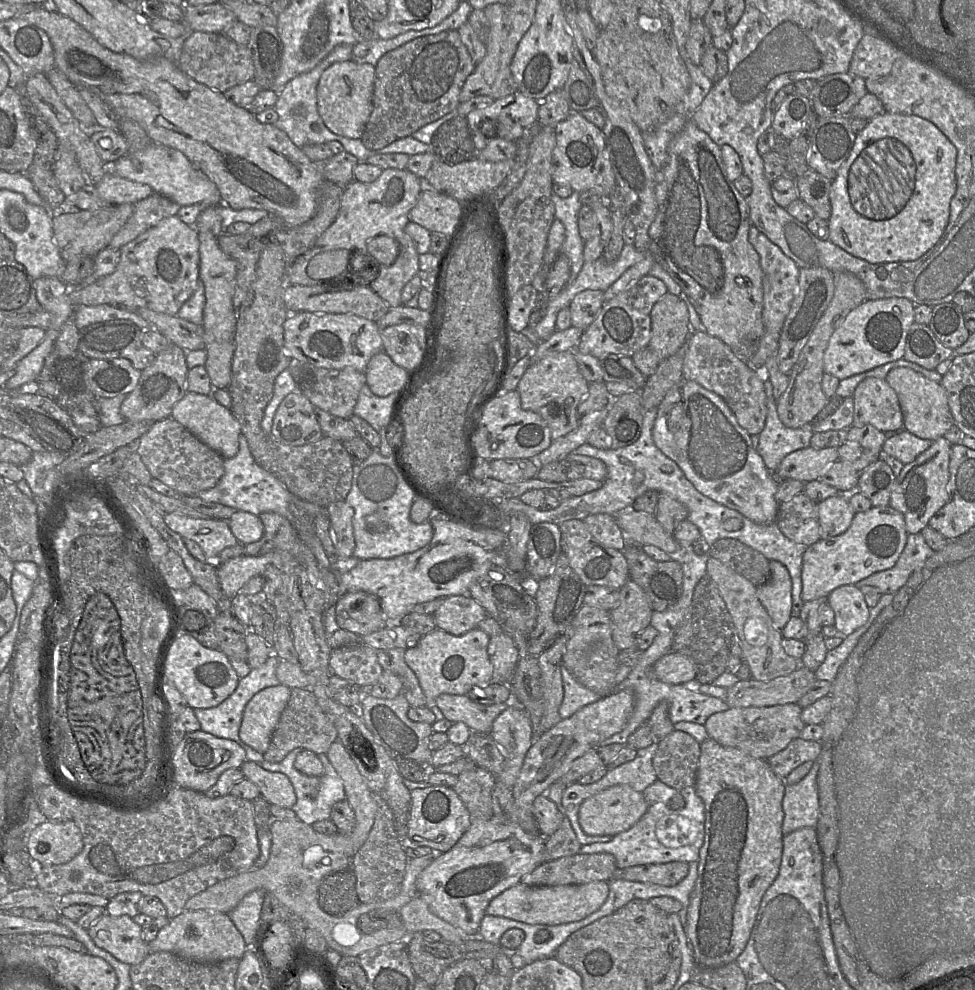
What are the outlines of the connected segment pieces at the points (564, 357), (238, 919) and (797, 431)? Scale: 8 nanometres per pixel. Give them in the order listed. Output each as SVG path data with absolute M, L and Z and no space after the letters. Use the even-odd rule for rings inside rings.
M567 350L551 353L530 364L518 383L517 391L521 407L539 414L549 427L552 440L556 440L579 425L577 406L587 395L588 385L578 369L573 350Z
M263 890L251 891L229 913L248 948L255 942L258 926L260 925L264 894L265 891Z
M765 376L764 389L767 397L767 415L764 428L758 435L759 443L756 450L767 469L775 474L786 455L810 446L814 432L810 425L800 428L783 425L778 417L772 383Z

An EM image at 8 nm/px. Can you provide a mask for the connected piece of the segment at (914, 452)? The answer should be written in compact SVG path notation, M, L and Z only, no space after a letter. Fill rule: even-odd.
M901 429L897 434L886 438L882 453L893 456L903 464L907 464L915 460L931 444L931 440L921 439L906 429Z

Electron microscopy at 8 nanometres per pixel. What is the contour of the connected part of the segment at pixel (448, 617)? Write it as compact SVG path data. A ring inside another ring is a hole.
M470 595L445 597L433 614L437 628L452 635L462 635L477 628L486 616L486 610Z

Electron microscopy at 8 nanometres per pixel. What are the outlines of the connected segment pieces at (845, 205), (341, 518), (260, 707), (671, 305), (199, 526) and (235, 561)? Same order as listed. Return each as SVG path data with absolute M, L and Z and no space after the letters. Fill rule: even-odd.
M884 112L868 120L865 128L857 133L848 158L831 184L831 216L827 221L829 240L851 255L873 264L912 261L923 256L940 240L948 223L950 202L956 191L956 155L956 149L947 137L934 124L921 117Z
M337 501L326 507L330 523L336 536L336 558L348 558L355 548L352 518L354 509L346 501Z
M278 684L257 692L246 704L239 728L241 741L263 754L269 747L291 688Z
M667 291L653 305L650 317L651 338L648 346L657 353L661 361L676 353L689 338L688 310L684 301Z
M165 513L164 521L183 539L190 539L197 543L207 559L218 558L223 549L239 543L225 520L199 519Z
M273 551L257 557L242 555L220 564L217 576L225 596L230 599L236 596L249 579L262 575L272 560Z

